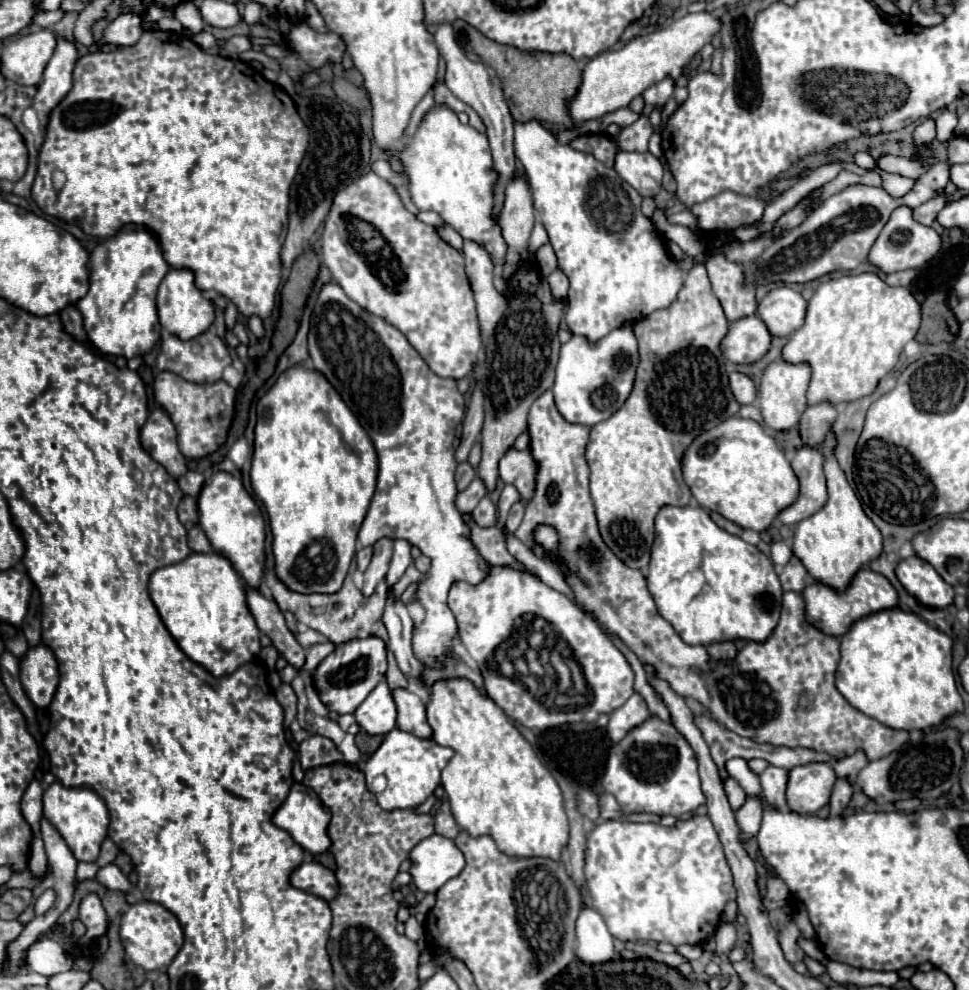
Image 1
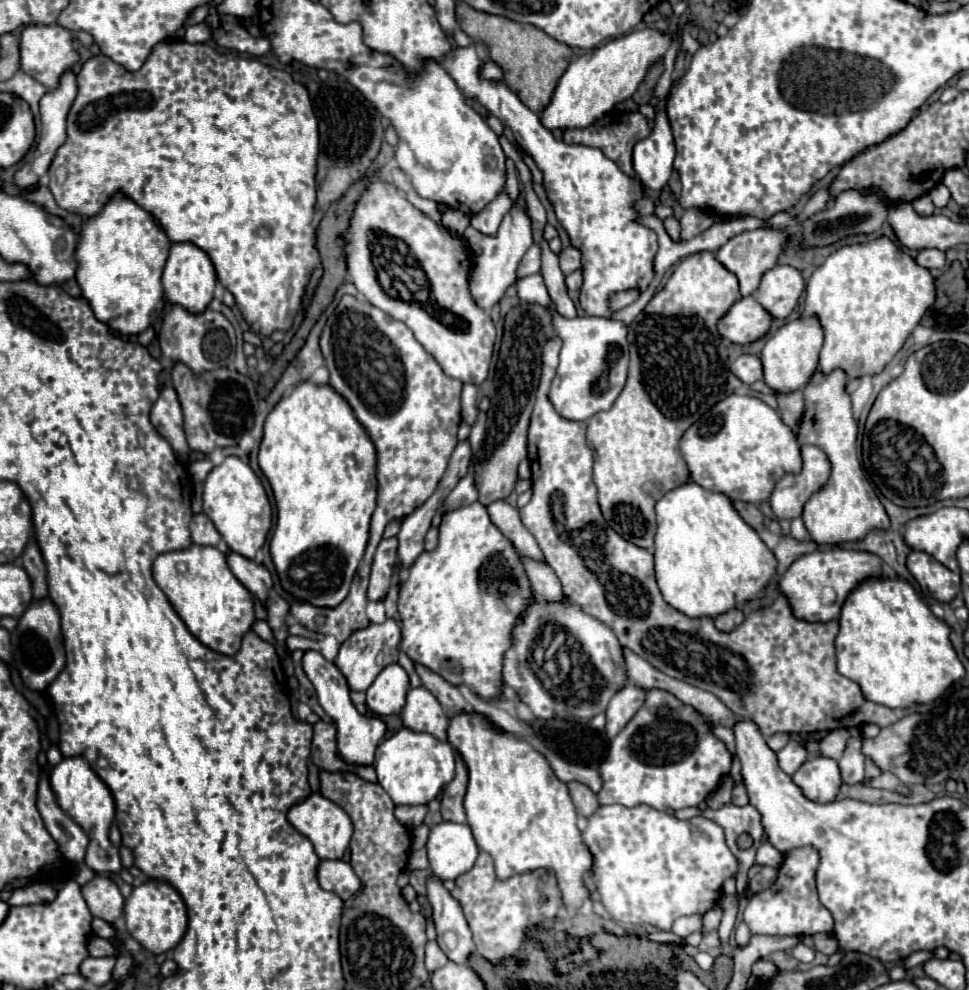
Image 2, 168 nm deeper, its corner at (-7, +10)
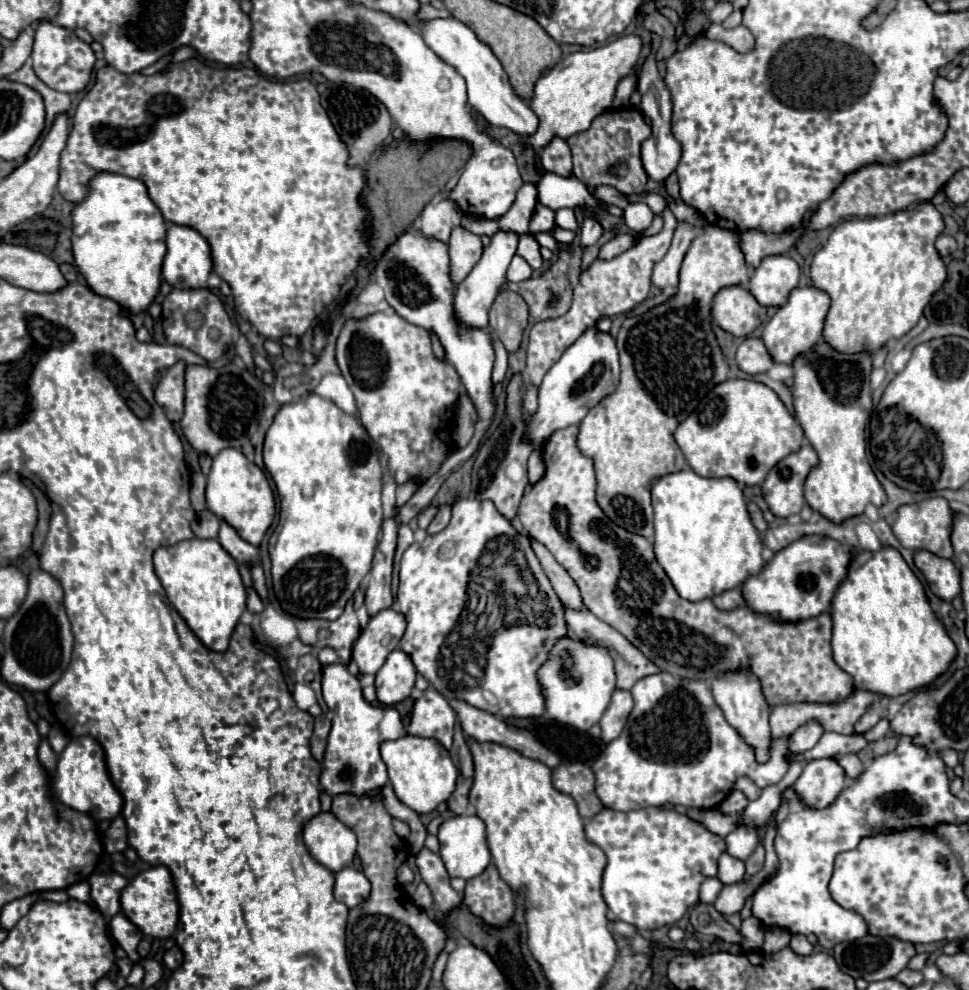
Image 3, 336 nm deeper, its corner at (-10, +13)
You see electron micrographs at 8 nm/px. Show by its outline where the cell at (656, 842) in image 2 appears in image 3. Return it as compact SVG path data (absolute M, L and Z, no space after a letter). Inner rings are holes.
M603 808L597 816L587 820L585 834L587 840L597 844L607 856L601 884L601 894L607 908L617 920L629 922L639 930L673 926L691 906L695 906L699 902L701 882L709 876L717 876L717 860L725 850L725 840L717 834L711 834L701 822L695 822L685 814L677 814L675 810L661 808L641 808L631 812Z

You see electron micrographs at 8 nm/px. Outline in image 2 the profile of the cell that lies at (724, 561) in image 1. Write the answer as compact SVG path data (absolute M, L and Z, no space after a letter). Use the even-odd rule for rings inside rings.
M686 483L668 491L656 503L658 531L654 545L654 561L656 561L656 581L664 595L664 601L672 605L686 617L700 619L710 617L716 619L732 609L740 609L754 599L762 599L766 595L766 587L770 585L776 573L776 557L758 537L758 533L744 523L744 519L734 511L728 497L702 489L696 483Z

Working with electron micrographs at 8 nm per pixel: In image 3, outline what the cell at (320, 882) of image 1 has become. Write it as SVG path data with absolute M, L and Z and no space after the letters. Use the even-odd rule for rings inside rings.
M345 868L335 874L335 898L349 908L359 906L371 894L371 882L363 872L355 868Z

